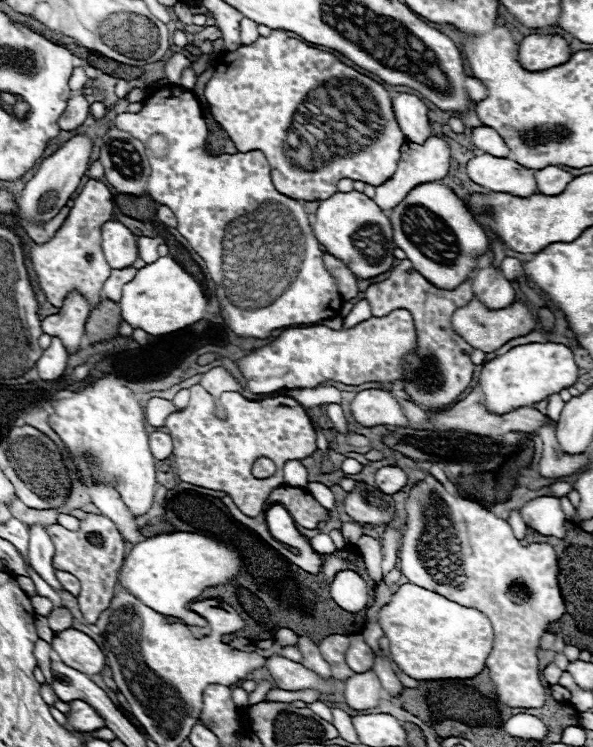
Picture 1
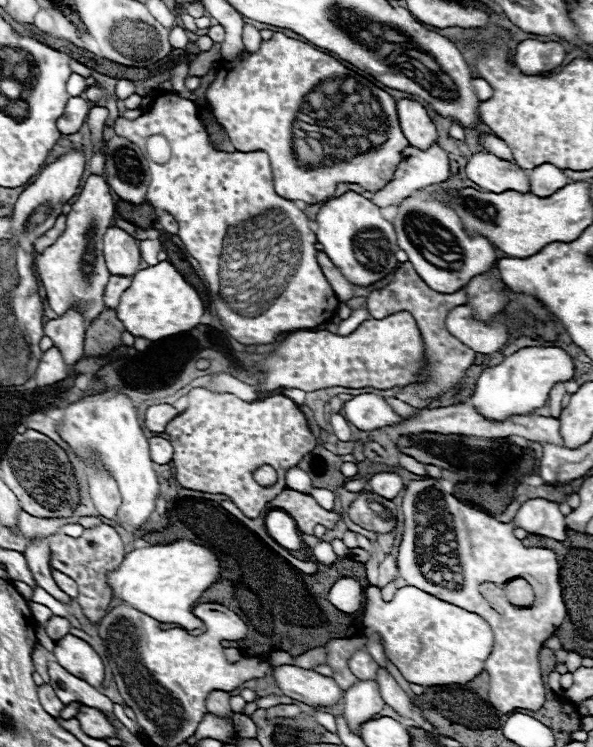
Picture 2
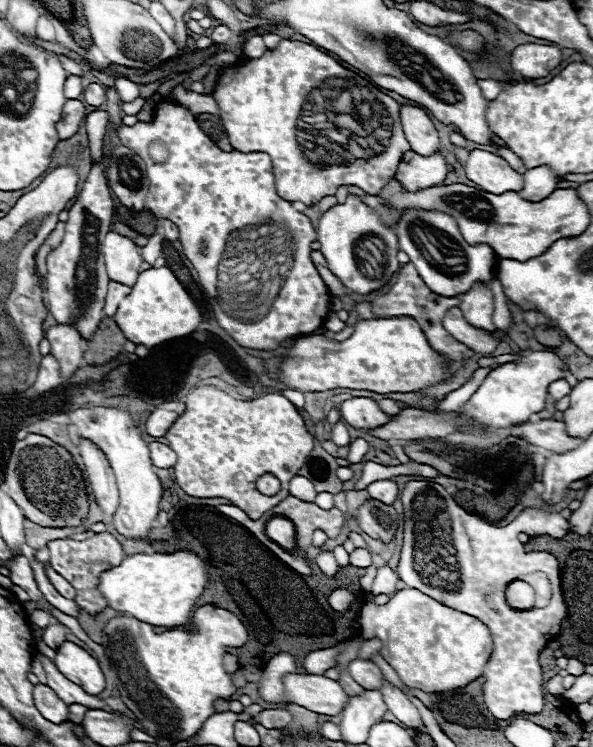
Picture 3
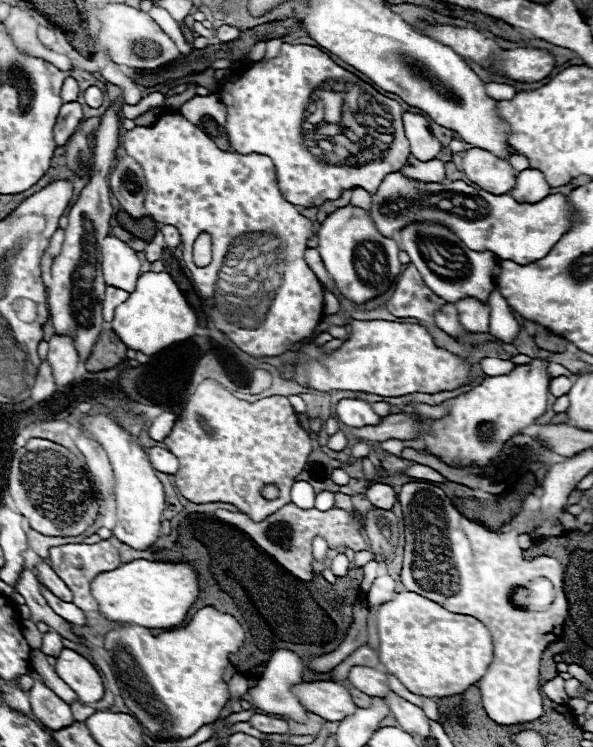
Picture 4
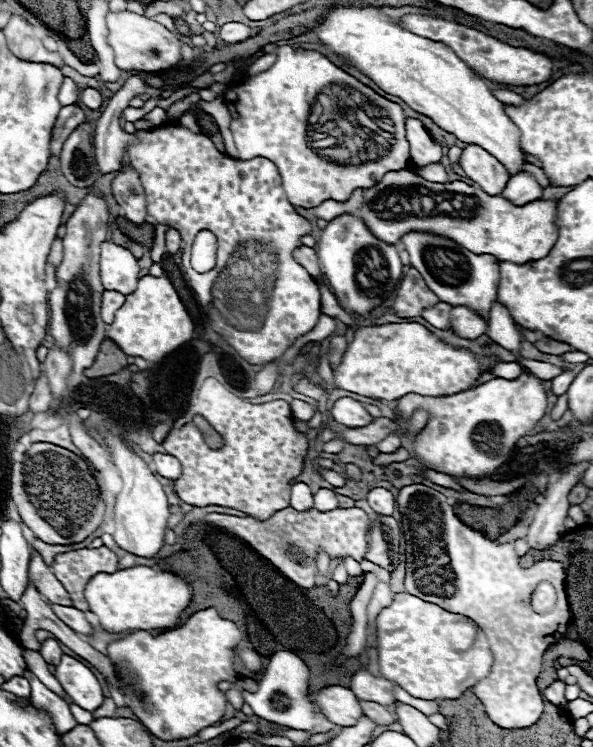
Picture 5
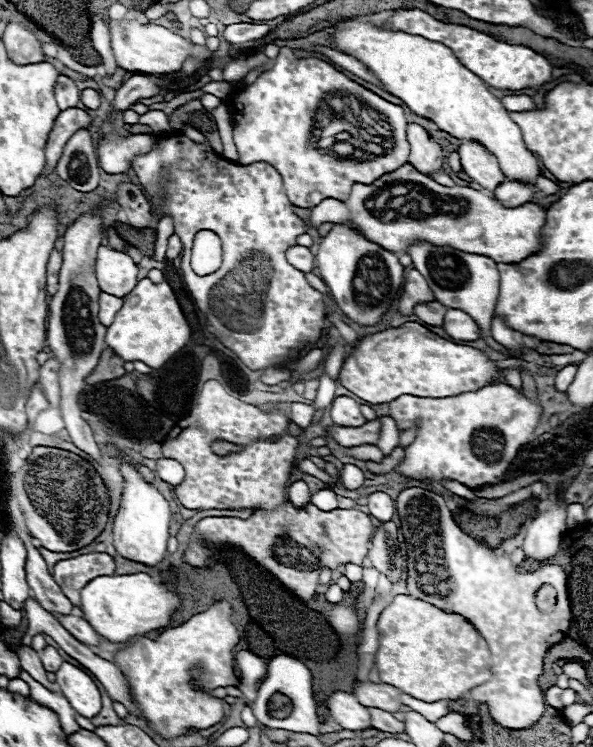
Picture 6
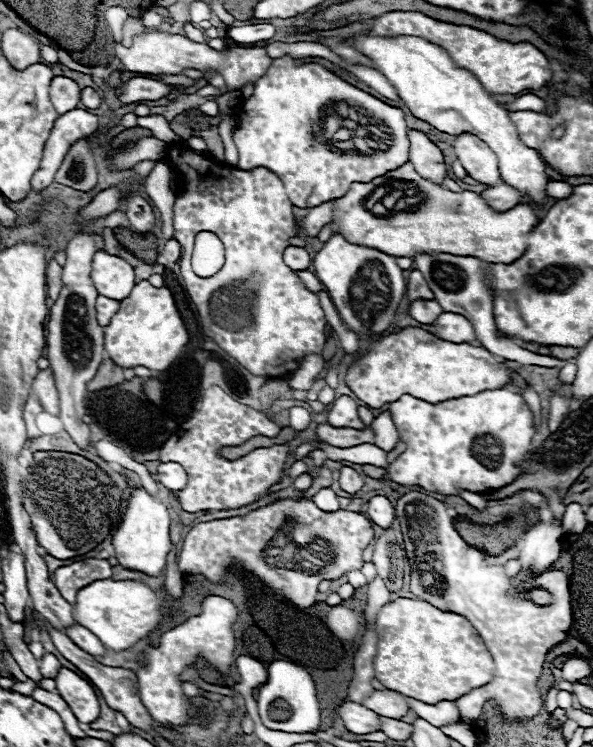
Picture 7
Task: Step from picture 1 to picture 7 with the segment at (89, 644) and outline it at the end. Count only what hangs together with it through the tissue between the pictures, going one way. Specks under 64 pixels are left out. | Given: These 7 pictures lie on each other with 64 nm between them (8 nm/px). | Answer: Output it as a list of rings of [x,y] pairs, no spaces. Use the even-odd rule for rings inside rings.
[[[60,668],[56,676],[58,694],[66,700],[78,722],[94,722],[100,714],[100,702],[94,686],[90,680],[80,676],[78,672],[72,672],[68,668]]]

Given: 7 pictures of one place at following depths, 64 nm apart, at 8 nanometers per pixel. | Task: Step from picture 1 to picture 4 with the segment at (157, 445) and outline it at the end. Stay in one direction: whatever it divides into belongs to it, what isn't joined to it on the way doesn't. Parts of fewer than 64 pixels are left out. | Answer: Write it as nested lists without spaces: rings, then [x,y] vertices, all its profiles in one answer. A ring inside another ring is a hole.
[[[148,448],[148,456],[150,456],[150,464],[152,468],[166,472],[166,474],[176,474],[178,472],[178,458],[166,450],[166,448]]]

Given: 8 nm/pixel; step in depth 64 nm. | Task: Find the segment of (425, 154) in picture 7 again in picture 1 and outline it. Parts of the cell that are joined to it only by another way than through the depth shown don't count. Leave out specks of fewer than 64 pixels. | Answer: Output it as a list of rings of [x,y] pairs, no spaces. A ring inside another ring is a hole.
[[[394,94],[392,98],[394,116],[398,120],[398,126],[402,128],[402,134],[416,144],[422,144],[430,134],[430,120],[428,120],[428,106],[416,96],[416,94]]]

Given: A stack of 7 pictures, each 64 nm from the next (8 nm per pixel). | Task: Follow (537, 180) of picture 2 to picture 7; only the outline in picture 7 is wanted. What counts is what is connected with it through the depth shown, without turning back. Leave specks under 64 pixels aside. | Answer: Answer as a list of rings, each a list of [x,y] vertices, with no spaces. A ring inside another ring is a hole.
[[[498,184],[498,186],[492,186],[492,188],[486,188],[482,192],[482,198],[494,208],[494,210],[500,210],[504,212],[506,208],[514,208],[514,204],[520,204],[524,194],[520,194],[516,188],[508,186],[508,184]]]

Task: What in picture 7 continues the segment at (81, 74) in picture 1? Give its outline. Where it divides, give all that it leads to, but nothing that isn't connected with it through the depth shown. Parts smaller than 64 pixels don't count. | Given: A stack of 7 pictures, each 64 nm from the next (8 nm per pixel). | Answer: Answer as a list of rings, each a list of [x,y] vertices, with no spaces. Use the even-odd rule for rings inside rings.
[[[56,76],[50,84],[50,98],[58,114],[74,110],[80,102],[80,88],[74,80],[66,76]]]

